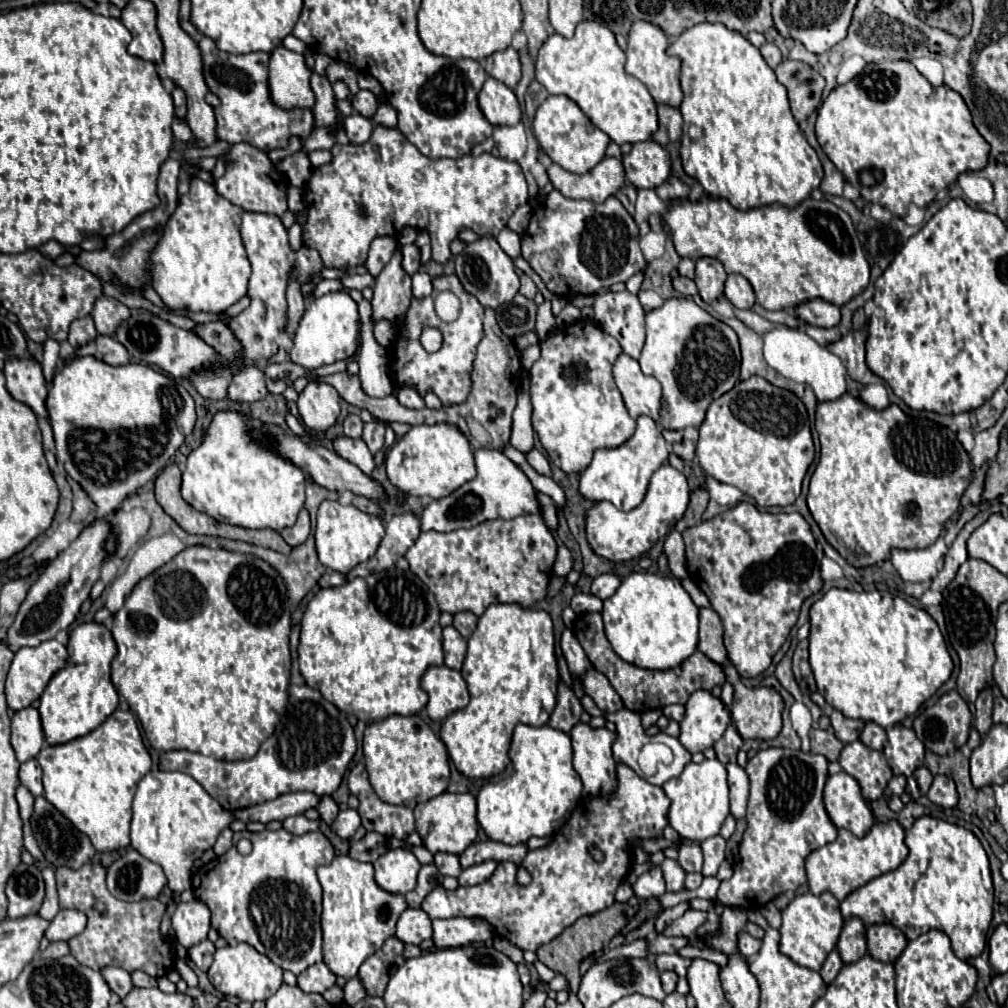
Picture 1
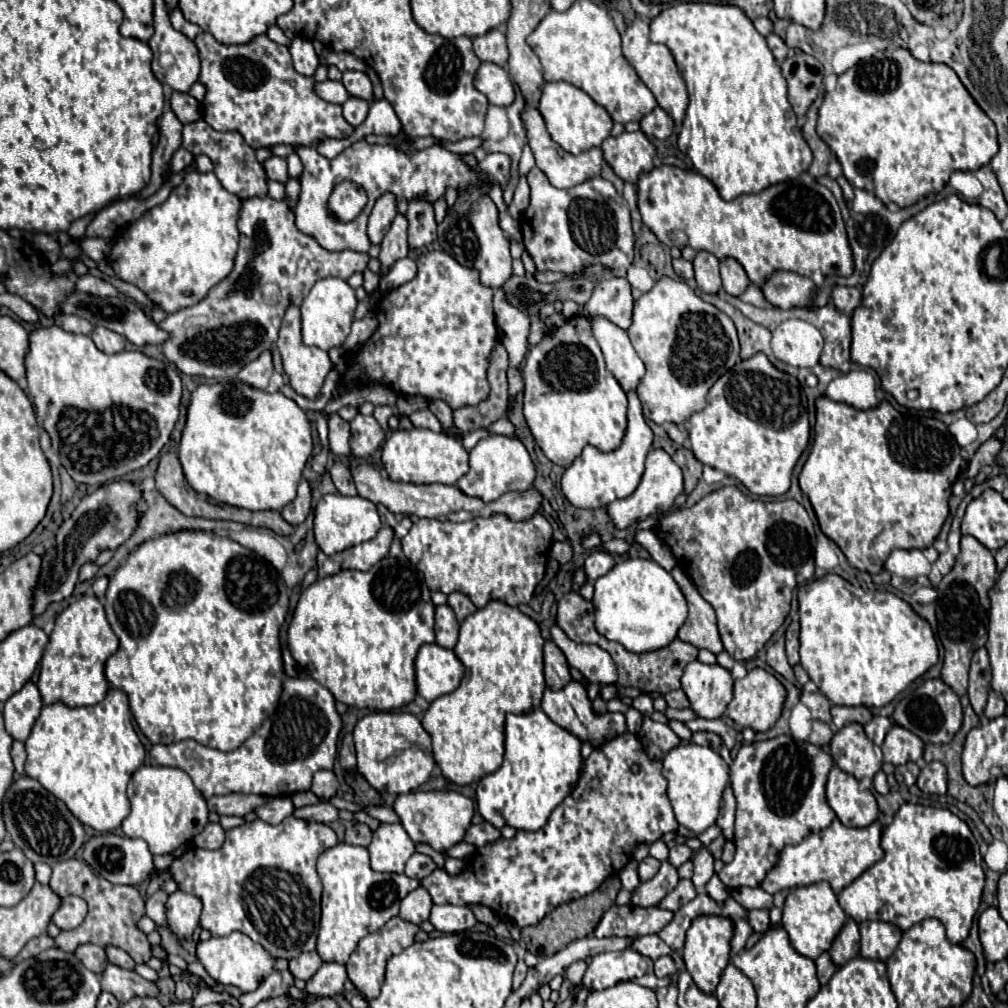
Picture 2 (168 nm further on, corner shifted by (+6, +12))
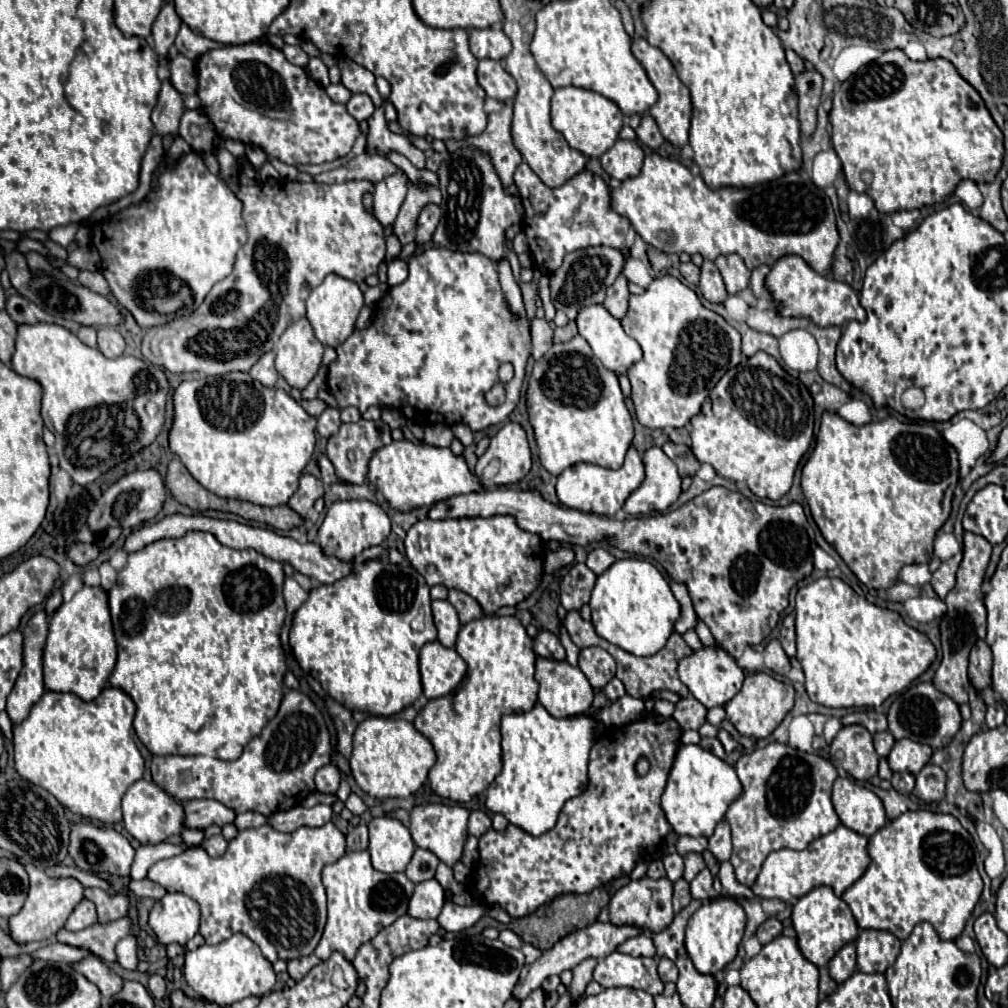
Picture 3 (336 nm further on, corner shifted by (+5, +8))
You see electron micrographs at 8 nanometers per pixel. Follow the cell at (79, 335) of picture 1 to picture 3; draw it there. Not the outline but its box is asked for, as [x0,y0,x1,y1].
[77,326,97,348]

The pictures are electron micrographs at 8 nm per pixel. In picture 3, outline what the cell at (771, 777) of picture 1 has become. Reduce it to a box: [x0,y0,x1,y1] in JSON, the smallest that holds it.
[725,742,839,886]

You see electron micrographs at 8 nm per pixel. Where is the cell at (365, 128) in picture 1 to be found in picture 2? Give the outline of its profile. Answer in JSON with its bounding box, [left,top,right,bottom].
[342,98,368,126]

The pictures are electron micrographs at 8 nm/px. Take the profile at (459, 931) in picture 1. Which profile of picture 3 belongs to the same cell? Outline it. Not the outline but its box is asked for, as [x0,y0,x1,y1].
[439,902,485,932]

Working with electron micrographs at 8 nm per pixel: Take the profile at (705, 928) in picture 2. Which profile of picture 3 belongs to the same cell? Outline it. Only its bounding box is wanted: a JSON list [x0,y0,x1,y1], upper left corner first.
[685,896,745,974]

